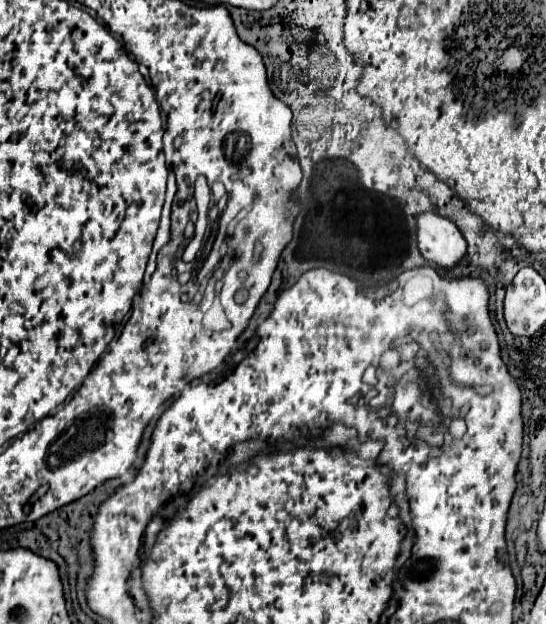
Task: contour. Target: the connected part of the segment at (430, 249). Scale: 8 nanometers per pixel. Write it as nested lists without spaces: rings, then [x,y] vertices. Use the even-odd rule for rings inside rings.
[[[434,212],[418,216],[418,248],[428,262],[446,272],[458,266],[468,254],[466,240],[456,224]]]

